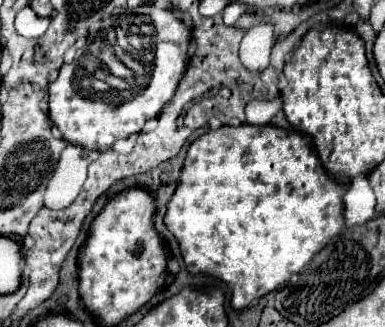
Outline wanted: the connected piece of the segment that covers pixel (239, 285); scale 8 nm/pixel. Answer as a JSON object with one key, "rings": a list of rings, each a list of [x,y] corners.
{"rings":[[[272,124],[222,126],[190,144],[178,188],[168,200],[164,224],[174,234],[188,272],[210,274],[226,282],[232,290],[232,308],[244,310],[268,292],[284,286],[330,238],[340,234],[344,228],[342,196],[346,188],[322,168],[308,136]]]}

